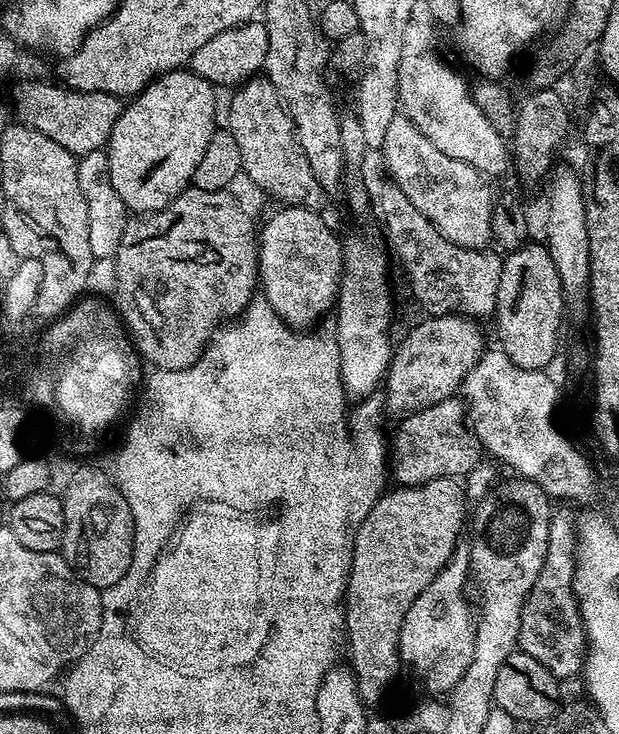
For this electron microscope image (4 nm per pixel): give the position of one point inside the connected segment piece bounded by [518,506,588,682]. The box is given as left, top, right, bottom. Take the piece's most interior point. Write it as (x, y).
(551, 629)

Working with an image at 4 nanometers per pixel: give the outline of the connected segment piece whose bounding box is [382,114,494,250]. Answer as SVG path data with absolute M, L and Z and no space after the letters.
M398 114L387 127L382 153L388 176L450 242L481 250L489 247L494 195L484 185L485 179L478 169L450 158L450 154L442 154L403 114Z

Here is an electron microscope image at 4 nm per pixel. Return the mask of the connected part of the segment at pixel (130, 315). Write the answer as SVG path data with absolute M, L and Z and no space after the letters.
M189 186L184 189L181 196L174 198L174 202L170 202L162 210L140 214L129 219L126 230L122 234L122 242L114 257L114 265L116 264L116 300L114 299L114 304L136 350L147 363L148 360L152 363L153 369L182 370L189 368L204 353L209 340L212 339L212 333L220 327L221 323L239 316L244 311L244 307L254 299L255 292L252 291L257 291L258 288L258 265L256 262L258 232L255 227L252 229L252 220L248 217L247 210L230 193L231 191L228 190L211 192Z

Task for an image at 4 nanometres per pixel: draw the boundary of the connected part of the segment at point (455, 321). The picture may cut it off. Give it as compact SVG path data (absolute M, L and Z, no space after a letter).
M445 315L424 318L417 328L408 332L404 341L395 345L392 362L388 365L386 388L388 384L388 396L386 395L386 408L389 413L397 412L397 417L403 418L409 412L426 410L426 406L434 406L443 400L451 400L461 391L466 374L480 361L486 351L484 336L475 319L464 315Z

